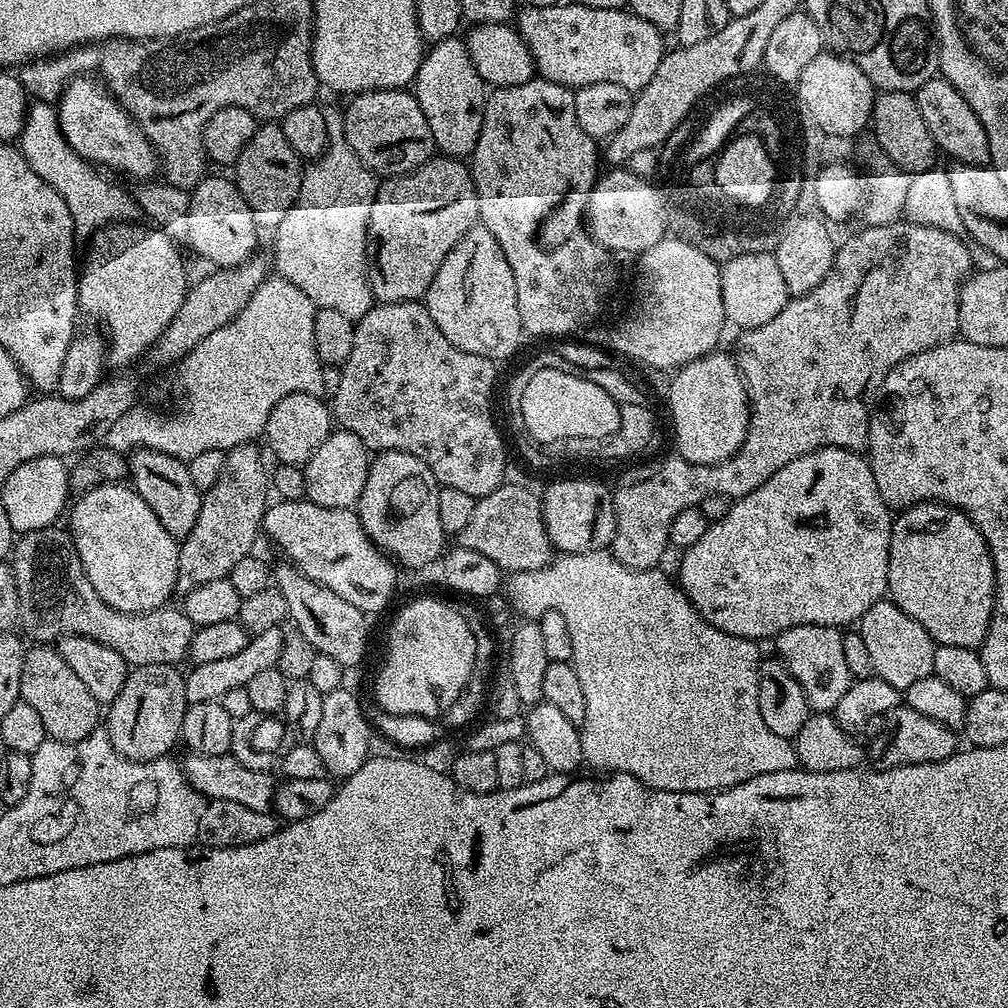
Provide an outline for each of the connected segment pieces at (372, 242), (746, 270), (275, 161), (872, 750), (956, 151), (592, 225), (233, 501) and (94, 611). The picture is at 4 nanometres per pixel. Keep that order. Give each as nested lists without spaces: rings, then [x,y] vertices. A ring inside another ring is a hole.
[[[436,154],[433,155],[431,160],[426,161],[421,168],[415,168],[414,171],[399,177],[399,179],[385,179],[383,183],[377,187],[374,206],[370,206],[370,222],[368,223],[368,284],[372,287],[373,297],[382,304],[401,304],[407,300],[413,302],[419,301],[428,293],[430,282],[434,282],[434,274],[438,274],[438,266],[442,266],[446,254],[450,254],[450,250],[454,250],[454,246],[458,246],[460,239],[466,235],[471,228],[477,227],[479,218],[478,194],[476,193],[476,187],[472,181],[469,165],[465,163],[463,159]]]
[[[750,253],[730,258],[720,269],[722,306],[729,325],[737,324],[737,329],[747,330],[766,326],[770,318],[782,314],[790,299],[786,282],[778,270],[778,262],[773,253]]]
[[[264,122],[256,129],[250,142],[242,150],[234,165],[234,183],[244,199],[257,229],[274,230],[282,218],[286,218],[286,210],[294,206],[300,189],[302,175],[302,161],[296,151],[286,142],[286,134],[282,134],[279,123]]]
[[[901,706],[884,717],[878,731],[871,737],[866,748],[866,760],[877,772],[898,766],[942,762],[958,750],[956,736],[957,733],[942,726],[942,722],[934,722],[932,718],[926,718],[926,714],[918,714],[918,710]]]
[[[933,78],[926,82],[920,88],[916,89],[916,101],[918,110],[922,110],[922,119],[925,120],[930,134],[934,138],[937,149],[944,152],[956,162],[965,164],[987,165],[990,161],[990,142],[986,138],[986,130],[974,114],[972,104],[954,90],[954,86],[948,80],[943,78]]]
[[[616,166],[599,177],[588,199],[586,227],[592,237],[609,253],[636,252],[643,254],[656,246],[669,231],[665,216],[665,197],[652,185],[651,179]]]
[[[249,442],[228,449],[218,482],[203,493],[198,522],[194,522],[194,530],[190,530],[185,540],[179,541],[177,593],[225,579],[239,560],[253,555],[256,535],[261,535],[264,513],[270,507],[270,468],[264,465],[265,453],[260,453],[256,447]]]
[[[60,526],[51,528],[43,528],[42,530],[34,530],[33,532],[23,533],[15,541],[14,547],[10,553],[10,563],[14,570],[14,582],[18,582],[18,606],[20,607],[20,622],[19,627],[25,628],[30,635],[33,636],[33,641],[51,645],[53,642],[59,642],[63,636],[85,636],[86,638],[94,638],[94,642],[102,642],[102,646],[110,646],[110,650],[115,650],[117,654],[122,654],[122,658],[130,666],[158,666],[159,664],[179,665],[188,654],[188,647],[192,641],[192,635],[196,633],[196,625],[190,622],[190,618],[186,618],[186,614],[179,608],[173,606],[165,606],[155,608],[152,612],[143,614],[133,614],[131,612],[120,612],[117,608],[110,607],[106,602],[102,602],[102,598],[98,598],[98,590],[94,590],[94,586],[90,586],[90,578],[86,578],[86,570],[82,566],[82,558],[78,558],[78,550],[72,541],[71,531],[60,529]]]

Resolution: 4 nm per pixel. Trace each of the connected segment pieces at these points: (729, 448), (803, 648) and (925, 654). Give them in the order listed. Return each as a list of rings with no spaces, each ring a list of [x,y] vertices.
[[[713,350],[675,369],[676,377],[668,388],[668,408],[676,431],[675,451],[692,464],[720,464],[730,459],[748,433],[748,389],[736,369],[735,359],[720,351]]]
[[[803,624],[790,626],[774,637],[776,644],[775,655],[794,674],[798,686],[808,699],[808,707],[813,713],[828,714],[838,706],[838,698],[846,694],[854,677],[846,667],[846,658],[842,651],[844,632],[839,628],[818,626],[817,624]]]
[[[885,598],[874,602],[866,614],[858,622],[858,631],[862,642],[866,642],[866,650],[870,654],[870,662],[875,675],[881,680],[890,682],[890,686],[898,689],[909,688],[913,682],[932,675],[934,666],[934,650],[936,641],[910,618],[899,606]]]

